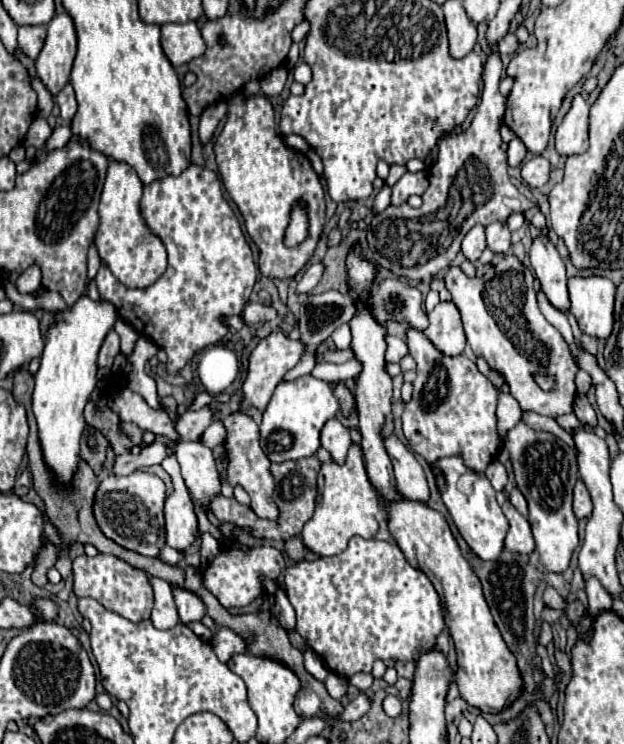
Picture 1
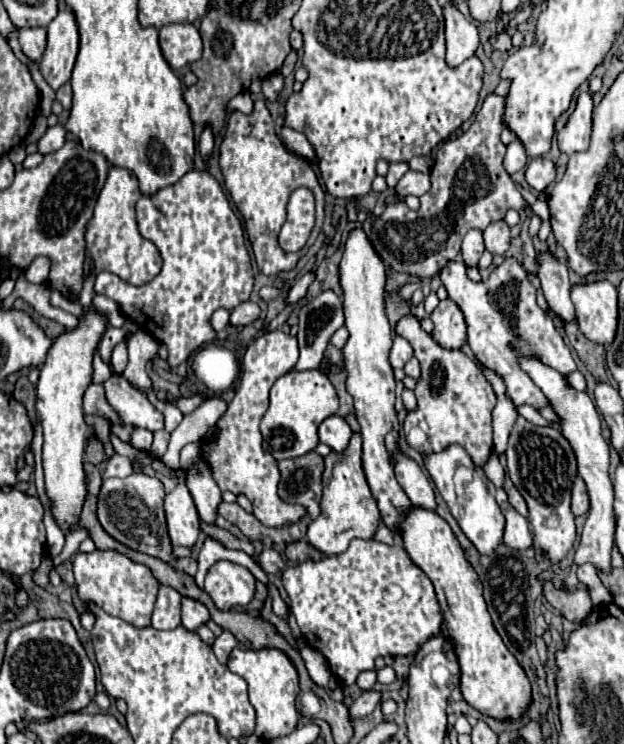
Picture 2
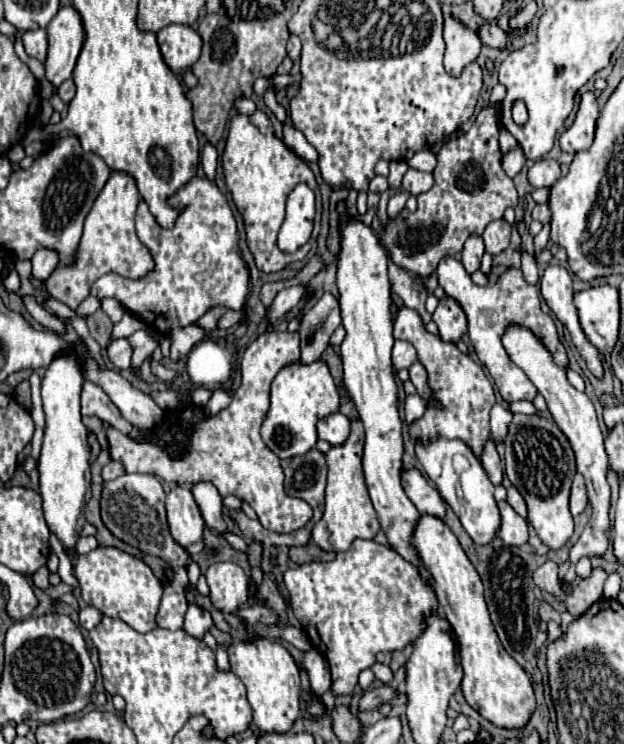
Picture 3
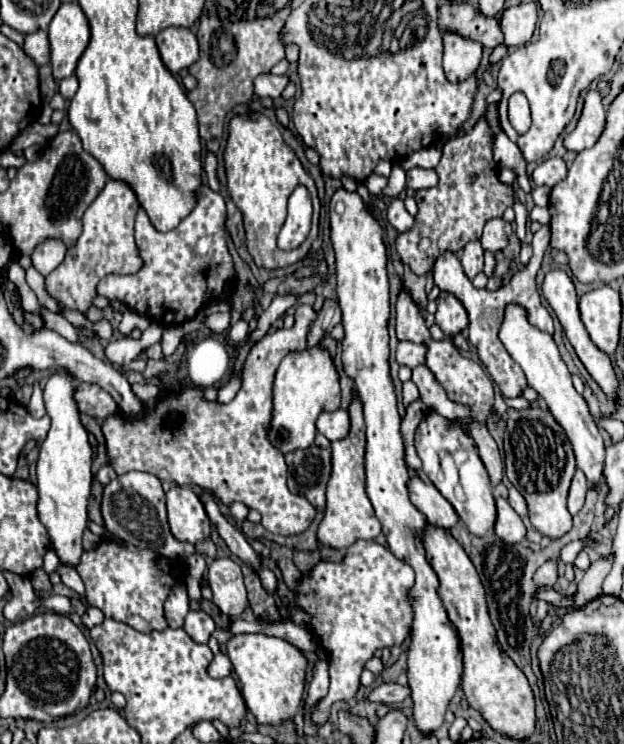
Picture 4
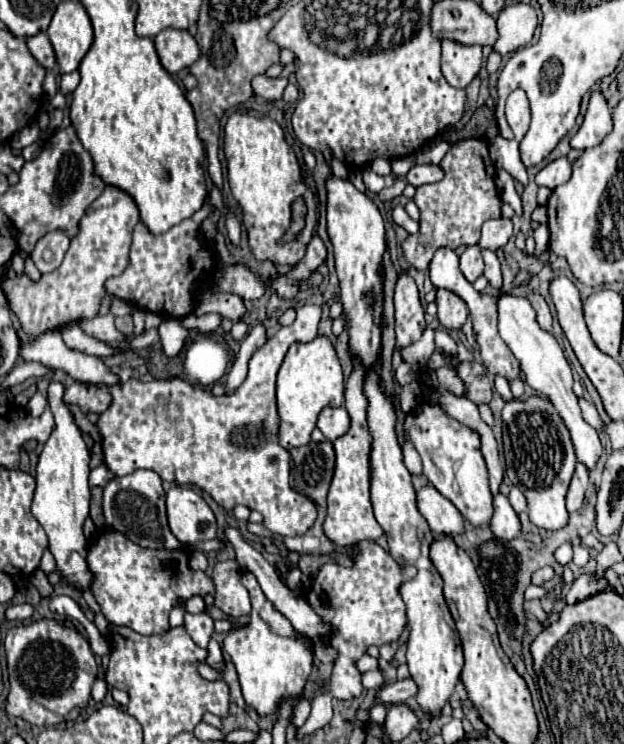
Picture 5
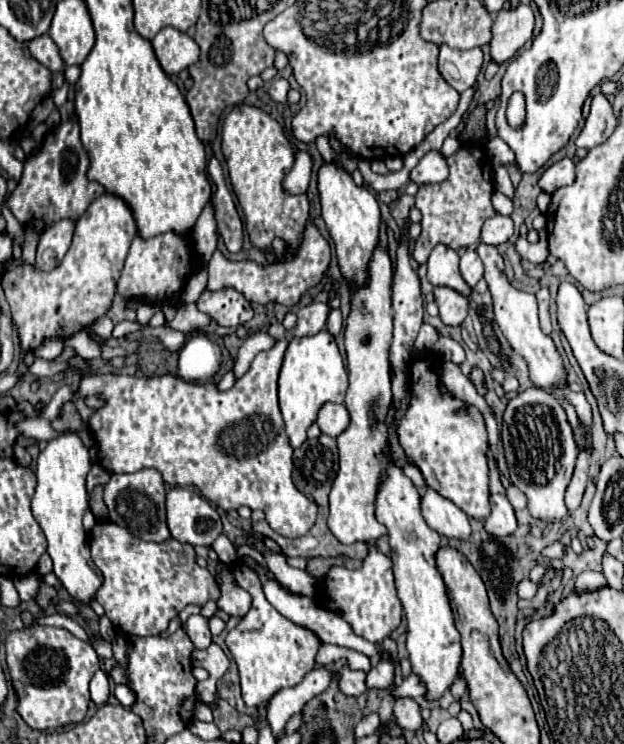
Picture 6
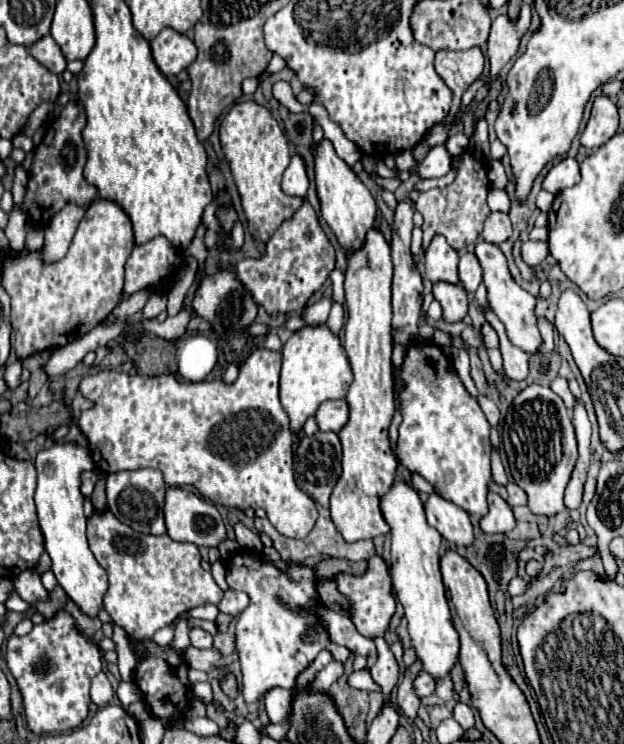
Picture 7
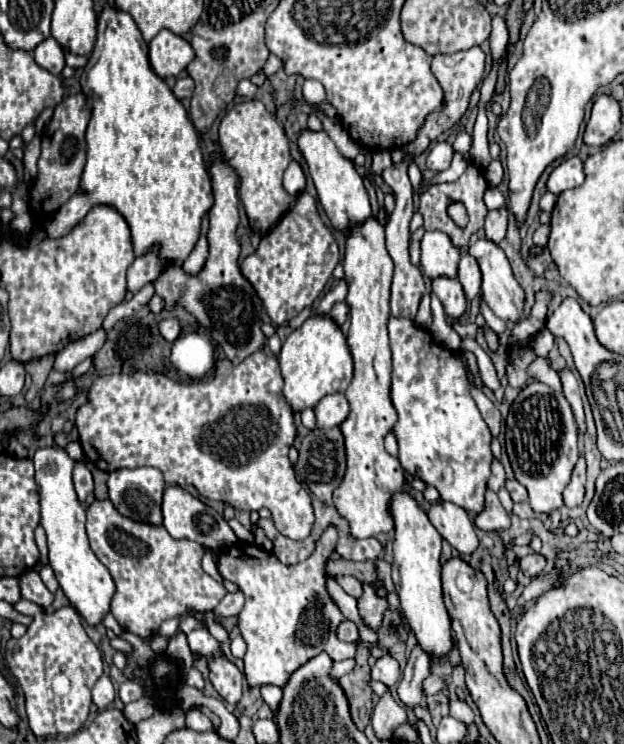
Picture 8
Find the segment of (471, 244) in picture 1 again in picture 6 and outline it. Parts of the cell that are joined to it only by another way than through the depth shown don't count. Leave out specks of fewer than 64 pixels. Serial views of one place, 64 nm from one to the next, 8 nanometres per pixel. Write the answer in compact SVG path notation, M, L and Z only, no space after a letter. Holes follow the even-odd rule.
M468 248L462 252L460 256L460 272L464 276L464 280L474 288L476 282L484 276L484 264L482 260L478 258L476 250L474 248Z

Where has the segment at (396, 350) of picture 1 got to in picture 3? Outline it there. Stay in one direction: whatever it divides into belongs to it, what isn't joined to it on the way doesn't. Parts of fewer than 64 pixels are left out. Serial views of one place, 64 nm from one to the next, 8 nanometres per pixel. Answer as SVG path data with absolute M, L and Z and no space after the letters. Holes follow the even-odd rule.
M396 340L394 342L394 348L392 348L392 366L396 370L408 368L416 360L418 360L418 356L416 356L414 346L410 346L410 342L406 342L406 340Z

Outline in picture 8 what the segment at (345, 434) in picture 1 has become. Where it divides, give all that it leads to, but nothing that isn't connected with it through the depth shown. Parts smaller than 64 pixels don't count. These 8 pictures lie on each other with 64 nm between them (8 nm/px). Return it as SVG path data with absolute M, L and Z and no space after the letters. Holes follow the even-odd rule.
M330 394L330 396L322 398L322 402L318 402L318 406L314 408L318 428L340 426L346 420L348 410L350 408L348 408L348 402L346 402L344 394Z

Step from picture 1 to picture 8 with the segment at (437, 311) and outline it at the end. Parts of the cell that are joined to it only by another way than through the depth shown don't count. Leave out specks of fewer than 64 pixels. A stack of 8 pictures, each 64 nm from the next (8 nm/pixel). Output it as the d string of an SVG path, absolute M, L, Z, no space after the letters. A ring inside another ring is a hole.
M434 278L432 280L432 290L440 298L448 318L460 318L466 312L468 300L462 290L462 284L452 278Z

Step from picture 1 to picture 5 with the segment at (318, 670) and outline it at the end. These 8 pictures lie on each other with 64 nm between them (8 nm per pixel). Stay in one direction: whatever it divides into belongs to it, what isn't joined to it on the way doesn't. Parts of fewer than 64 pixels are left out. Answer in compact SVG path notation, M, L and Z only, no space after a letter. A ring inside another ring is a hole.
M306 696L306 700L302 700L296 708L294 708L294 724L302 726L310 714L310 706L312 706L312 698Z

